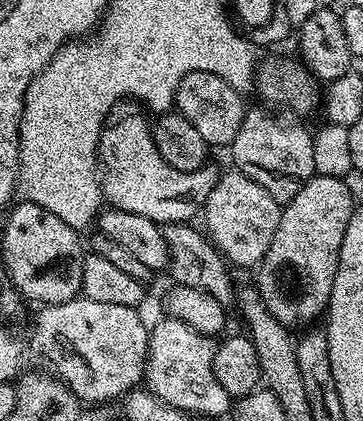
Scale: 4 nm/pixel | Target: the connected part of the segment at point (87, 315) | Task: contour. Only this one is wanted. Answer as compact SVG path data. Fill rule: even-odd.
M76 297L64 303L48 303L40 306L35 315L35 343L39 351L47 355L50 370L66 383L80 401L87 405L103 405L106 399L118 400L128 391L144 382L143 370L147 368L148 324L136 308L125 305L105 305L105 301L93 301Z

